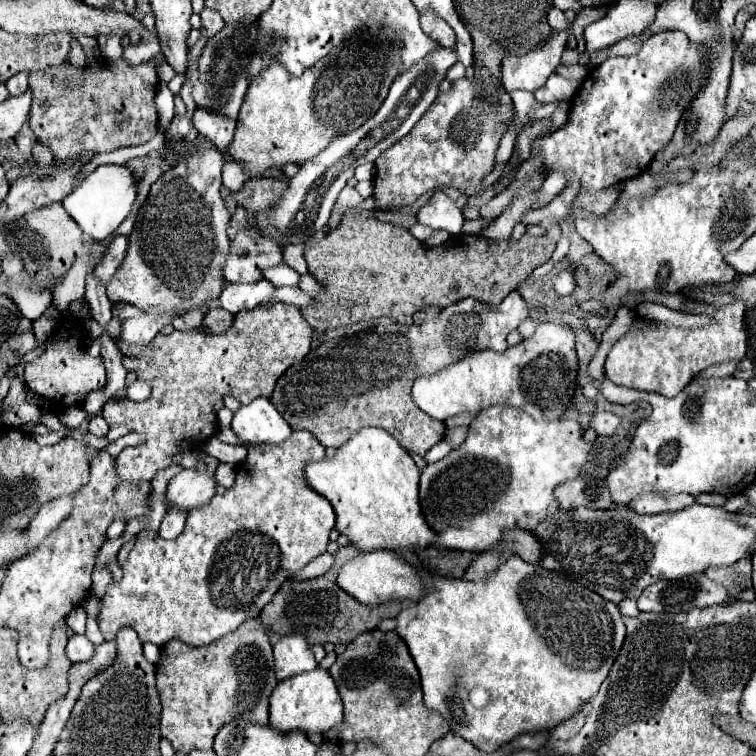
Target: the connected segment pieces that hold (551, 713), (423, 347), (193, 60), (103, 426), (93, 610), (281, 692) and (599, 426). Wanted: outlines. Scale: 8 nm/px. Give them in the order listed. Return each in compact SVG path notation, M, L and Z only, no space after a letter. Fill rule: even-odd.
M510 555L494 575L480 581L424 577L424 583L430 587L428 593L414 607L398 613L394 631L408 645L420 671L428 709L440 711L452 733L472 741L486 753L500 749L520 733L554 729L570 719L598 693L626 637L618 605L556 571L530 565L516 555Z
M512 291L498 307L476 299L462 299L426 317L420 325L376 325L374 329L350 337L326 341L318 349L312 349L300 365L286 369L270 401L292 429L310 431L324 447L340 447L356 429L382 427L398 439L408 453L424 457L428 449L444 437L446 425L414 405L410 389L418 371L420 375L436 373L480 349L506 351L506 335L526 317L528 305L518 291ZM296 371L302 371L302 383L312 385L312 391L306 391L308 395L296 395Z
M194 51L190 53L190 61L188 61L188 79L186 83L182 85L182 91L180 91L180 97L182 101L186 103L188 111L184 117L180 119L174 119L170 123L170 129L166 131L166 143L164 147L158 151L158 155L170 165L174 167L176 163L184 163L184 159L188 159L190 155L202 155L204 153L204 147L198 145L198 131L192 127L192 115L194 115L194 109L196 105L192 103L192 97L190 97L190 89L192 89L192 83L196 81L196 71L198 71L198 57L194 57Z
M96 415L96 417L90 419L88 429L92 435L104 437L108 433L109 426L102 415Z
M90 593L90 597L86 597L86 599L82 601L82 609L86 611L86 615L98 617L98 611L100 611L100 599L98 599L94 593Z
M316 667L314 671L278 681L270 697L270 725L274 729L282 733L296 729L304 733L326 733L338 723L342 723L342 699L328 669Z
M594 413L590 425L596 431L596 435L610 435L620 425L620 417L614 413Z

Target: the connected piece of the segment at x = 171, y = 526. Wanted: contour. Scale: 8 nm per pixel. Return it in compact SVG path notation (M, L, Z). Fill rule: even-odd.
M170 509L164 519L162 519L162 525L158 529L158 535L162 539L174 539L178 537L182 531L184 531L184 523L186 523L186 517L188 517L188 511L176 511L176 509Z

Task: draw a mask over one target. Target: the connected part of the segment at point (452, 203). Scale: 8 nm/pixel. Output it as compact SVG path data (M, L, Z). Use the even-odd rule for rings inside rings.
M436 191L430 197L430 201L418 211L416 219L422 225L428 225L432 229L444 229L450 235L460 235L464 225L462 207L458 205L456 199L448 197L442 191Z

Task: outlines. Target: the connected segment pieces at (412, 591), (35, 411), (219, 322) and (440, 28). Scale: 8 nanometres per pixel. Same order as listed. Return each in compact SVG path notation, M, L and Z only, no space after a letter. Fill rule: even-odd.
M386 549L362 551L360 555L344 563L338 569L336 585L364 605L378 605L378 603L386 603L392 599L406 599L406 597L420 599L426 593L422 577L394 551L386 551Z
M24 401L16 407L16 417L18 417L18 423L22 423L22 425L38 423L40 421L40 407Z
M212 307L204 317L202 331L204 333L224 333L232 325L232 319L234 319L232 313L224 311L222 307Z
M420 11L420 25L422 25L422 31L434 39L440 47L454 47L456 43L456 37L454 37L454 31L452 27L442 19L438 17L434 11Z

